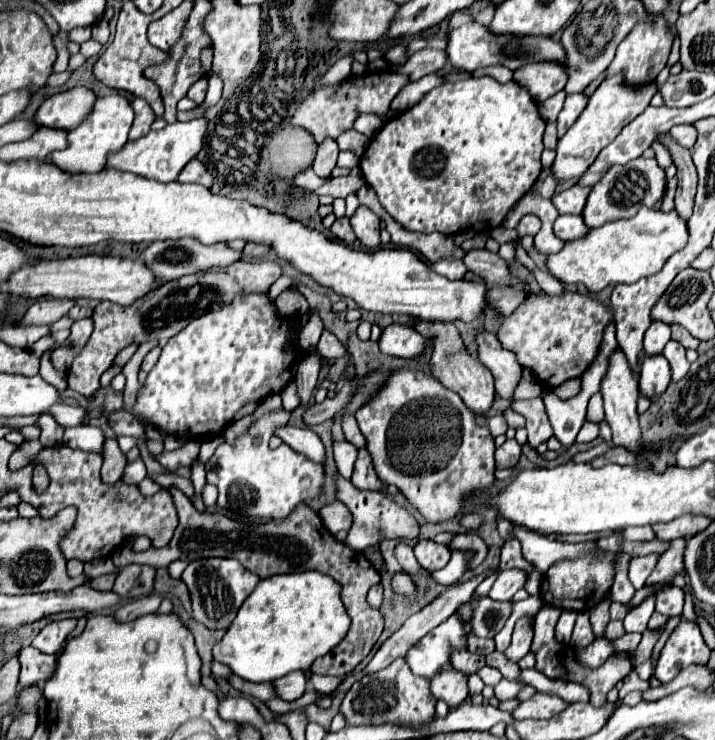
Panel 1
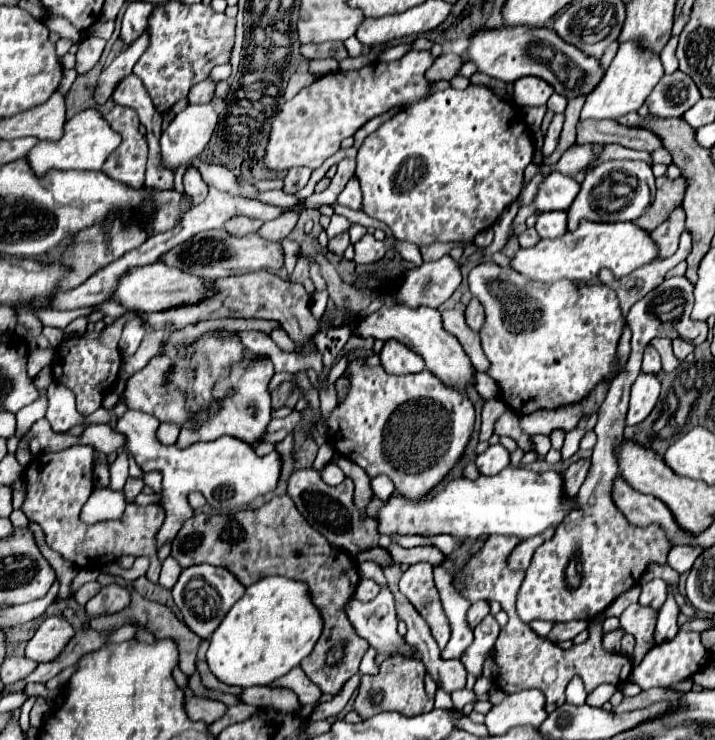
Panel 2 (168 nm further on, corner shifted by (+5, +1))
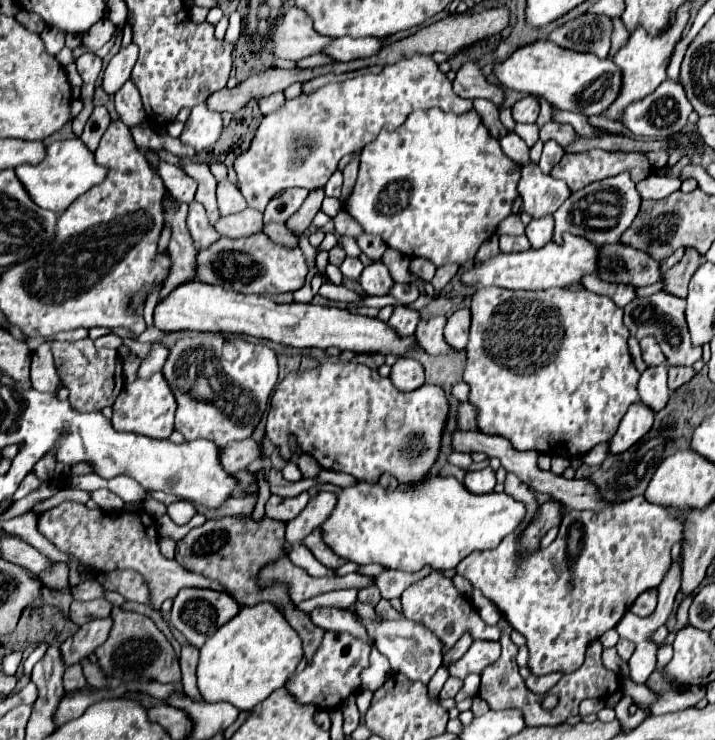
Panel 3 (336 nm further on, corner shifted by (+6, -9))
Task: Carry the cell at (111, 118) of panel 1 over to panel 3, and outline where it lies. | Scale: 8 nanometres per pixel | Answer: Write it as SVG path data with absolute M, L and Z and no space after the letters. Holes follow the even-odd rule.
M79 138L53 142L47 146L45 160L37 166L17 166L15 174L21 184L25 184L27 194L31 194L33 202L45 210L53 210L55 214L65 212L75 198L85 194L89 188L97 186L101 180L105 180L107 170L103 166L95 164L93 152L87 150L87 146Z

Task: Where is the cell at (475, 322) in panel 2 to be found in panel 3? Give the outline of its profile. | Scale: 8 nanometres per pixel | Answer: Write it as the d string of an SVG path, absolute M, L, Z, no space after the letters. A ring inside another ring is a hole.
M461 308L453 312L445 324L445 342L449 342L449 346L453 346L455 350L463 350L469 338L469 326L471 326L469 308Z

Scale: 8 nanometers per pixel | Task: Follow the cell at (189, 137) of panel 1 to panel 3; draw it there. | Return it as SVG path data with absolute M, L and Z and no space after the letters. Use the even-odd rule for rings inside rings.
M197 104L191 110L189 120L185 122L185 130L181 140L193 146L197 152L213 146L221 134L221 114L209 110L205 104Z

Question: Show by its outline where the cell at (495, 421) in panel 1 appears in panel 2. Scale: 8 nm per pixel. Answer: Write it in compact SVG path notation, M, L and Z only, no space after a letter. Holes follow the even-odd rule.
M494 398L494 400L486 400L484 408L482 408L482 428L480 428L480 440L488 440L494 434L494 426L498 422L498 418L508 412L510 408L504 404L502 398Z

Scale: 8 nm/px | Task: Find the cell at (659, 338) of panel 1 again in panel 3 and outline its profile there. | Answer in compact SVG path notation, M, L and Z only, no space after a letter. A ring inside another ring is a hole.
M665 364L647 368L641 374L641 380L639 380L639 396L641 396L641 402L645 406L649 406L653 412L665 408L665 402L669 400L667 366Z

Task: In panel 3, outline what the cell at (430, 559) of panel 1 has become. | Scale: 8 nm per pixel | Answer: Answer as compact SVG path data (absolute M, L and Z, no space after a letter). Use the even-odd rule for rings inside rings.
M431 572L429 576L413 582L403 594L401 594L401 604L403 604L403 616L407 620L419 622L427 626L433 634L437 634L447 648L451 648L463 634L471 634L473 640L493 640L499 642L501 638L501 626L487 626L481 618L473 602L457 592L453 582L445 578L441 572Z

